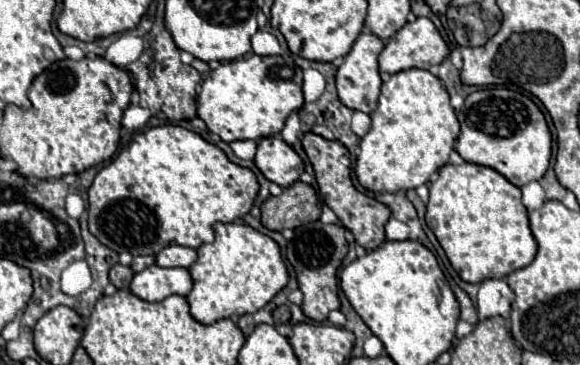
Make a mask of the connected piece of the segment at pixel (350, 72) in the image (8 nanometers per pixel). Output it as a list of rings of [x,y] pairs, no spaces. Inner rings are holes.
[[[361,32],[355,40],[351,52],[345,56],[343,64],[337,70],[337,92],[345,106],[353,110],[361,110],[371,114],[377,108],[377,98],[381,94],[381,76],[379,76],[379,64],[377,56],[383,50],[383,40],[371,32]]]

